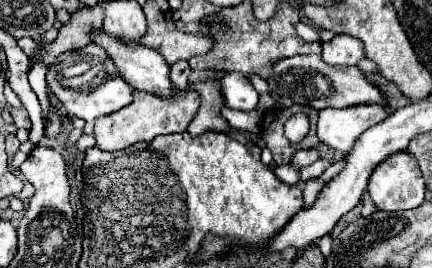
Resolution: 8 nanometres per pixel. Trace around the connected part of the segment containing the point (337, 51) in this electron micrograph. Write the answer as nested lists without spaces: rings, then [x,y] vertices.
[[[339,34],[331,42],[323,42],[321,56],[327,64],[355,66],[365,58],[365,48],[357,38],[347,36],[347,34]]]

